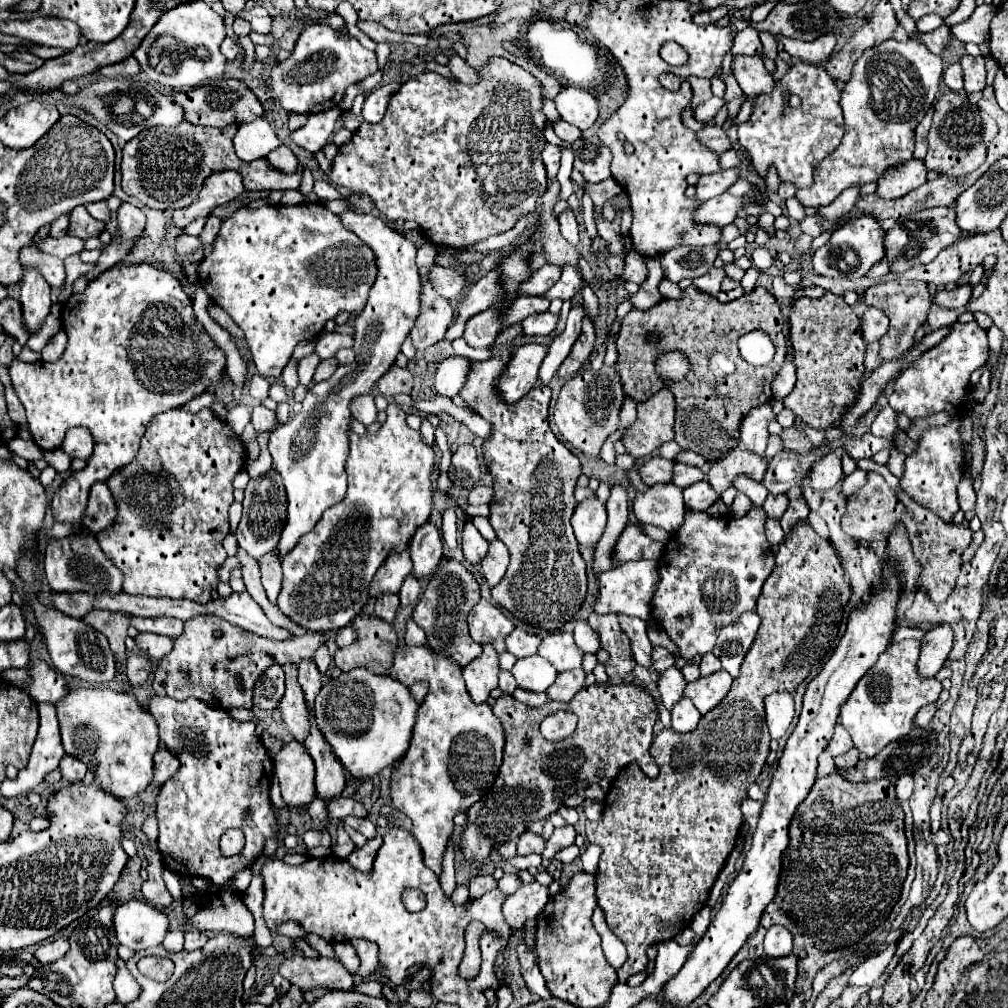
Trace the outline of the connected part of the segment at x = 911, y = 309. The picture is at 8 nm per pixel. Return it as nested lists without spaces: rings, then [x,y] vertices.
[[[895,278],[895,280],[887,280],[877,286],[867,288],[863,294],[863,300],[867,306],[879,308],[889,318],[889,330],[885,336],[881,336],[881,342],[879,342],[881,344],[881,350],[879,350],[881,362],[891,362],[891,360],[901,358],[913,346],[913,342],[915,342],[913,336],[915,336],[917,328],[927,320],[927,314],[931,308],[931,292],[929,292],[927,284],[917,282],[917,280]]]

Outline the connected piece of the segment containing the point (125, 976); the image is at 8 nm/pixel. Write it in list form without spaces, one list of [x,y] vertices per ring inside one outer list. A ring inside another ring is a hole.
[[[117,960],[117,976],[115,976],[115,992],[117,992],[117,1002],[121,1004],[129,1004],[133,1002],[139,994],[141,988],[135,982],[135,978],[131,976],[131,972],[125,966],[125,960]]]

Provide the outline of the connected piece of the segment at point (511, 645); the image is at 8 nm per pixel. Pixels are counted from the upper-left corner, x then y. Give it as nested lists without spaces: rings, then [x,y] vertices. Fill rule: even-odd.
[[[515,628],[507,638],[505,638],[505,646],[507,652],[511,652],[515,658],[525,658],[525,656],[533,656],[537,654],[537,648],[541,644],[541,638],[535,634],[529,634],[521,628]]]

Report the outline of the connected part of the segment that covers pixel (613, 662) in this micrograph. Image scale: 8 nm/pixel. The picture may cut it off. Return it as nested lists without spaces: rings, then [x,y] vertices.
[[[593,612],[587,622],[599,634],[601,648],[609,652],[609,660],[605,664],[607,674],[617,676],[621,682],[631,682],[633,680],[633,668],[637,662],[633,658],[629,638],[617,622],[617,614],[601,616],[601,614]]]

